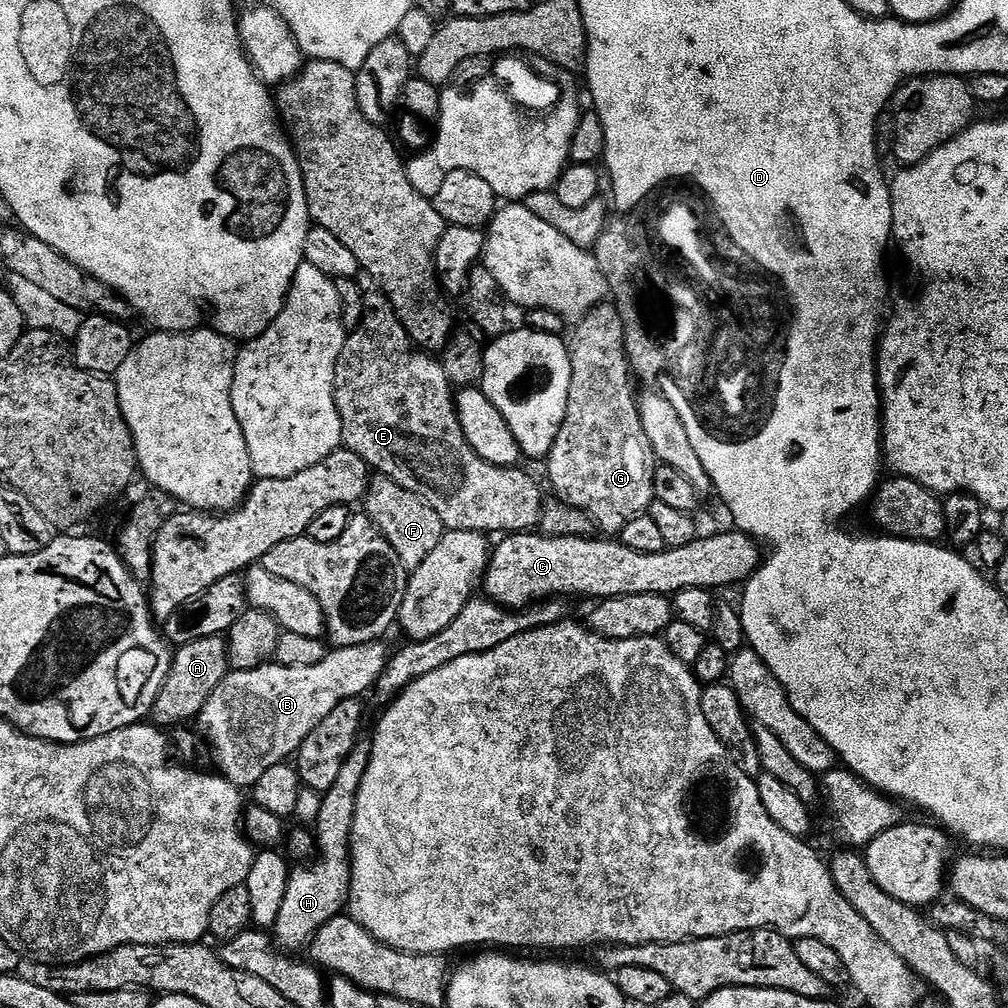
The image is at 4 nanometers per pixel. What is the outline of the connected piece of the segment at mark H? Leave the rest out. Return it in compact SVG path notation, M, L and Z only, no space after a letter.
M362 738L354 746L354 750L350 750L350 758L346 758L346 762L342 762L342 770L338 774L338 778L334 781L334 786L330 786L330 790L326 790L322 794L322 807L318 809L318 818L314 825L314 833L316 837L316 858L314 862L297 863L295 867L289 871L288 881L286 882L286 895L282 897L282 907L278 910L278 922L274 929L274 940L281 949L287 950L289 953L299 953L299 948L307 949L312 943L312 939L316 937L318 932L322 930L322 926L326 926L326 922L330 922L334 917L341 915L348 907L348 895L350 894L350 882L352 881L352 827L354 826L354 806L358 802L358 786L362 786L362 778L366 775L366 766L370 766L370 754L372 753L371 739Z

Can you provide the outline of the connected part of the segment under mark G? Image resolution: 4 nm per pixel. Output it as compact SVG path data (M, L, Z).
M603 302L596 308L590 310L575 325L576 333L573 334L572 340L568 344L568 353L570 354L570 398L566 406L566 418L558 430L558 438L554 438L554 446L548 452L546 463L548 463L548 480L552 483L555 499L566 502L586 514L590 514L593 525L600 528L604 534L618 534L634 518L645 515L648 507L652 505L656 495L654 494L654 474L658 467L658 461L654 450L650 446L650 438L646 438L646 430L642 426L640 417L640 406L638 403L638 392L632 389L634 377L628 366L628 355L624 349L624 331L622 330L622 318L620 312L616 309L615 303Z

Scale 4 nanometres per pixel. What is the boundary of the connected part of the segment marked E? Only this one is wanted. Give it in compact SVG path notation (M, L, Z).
M368 278L363 281L364 285L364 317L357 328L351 329L347 333L344 349L336 363L336 405L338 414L342 422L342 444L349 448L354 454L358 454L368 463L369 469L375 470L379 475L389 476L398 486L406 486L418 498L425 500L442 518L445 529L457 532L458 530L470 530L471 532L482 532L493 534L528 534L540 523L540 516L544 512L545 493L540 493L540 488L536 485L536 480L528 472L523 472L523 467L507 468L506 466L494 466L486 462L486 458L478 458L466 442L466 434L462 434L462 426L456 417L456 402L454 399L454 385L446 378L446 370L443 363L435 355L429 354L413 344L412 339L406 334L402 322L396 316L388 296L381 288L377 288L375 280Z

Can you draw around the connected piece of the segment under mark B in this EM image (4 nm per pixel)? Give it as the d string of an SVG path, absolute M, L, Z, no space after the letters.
M383 644L333 647L318 666L287 668L273 662L249 672L229 671L228 676L218 682L218 690L210 694L198 717L198 725L220 767L217 768L219 775L237 788L248 790L270 766L295 757L306 734L310 734L338 702L363 697L363 692L371 693L375 689L376 679L388 664L390 655Z

